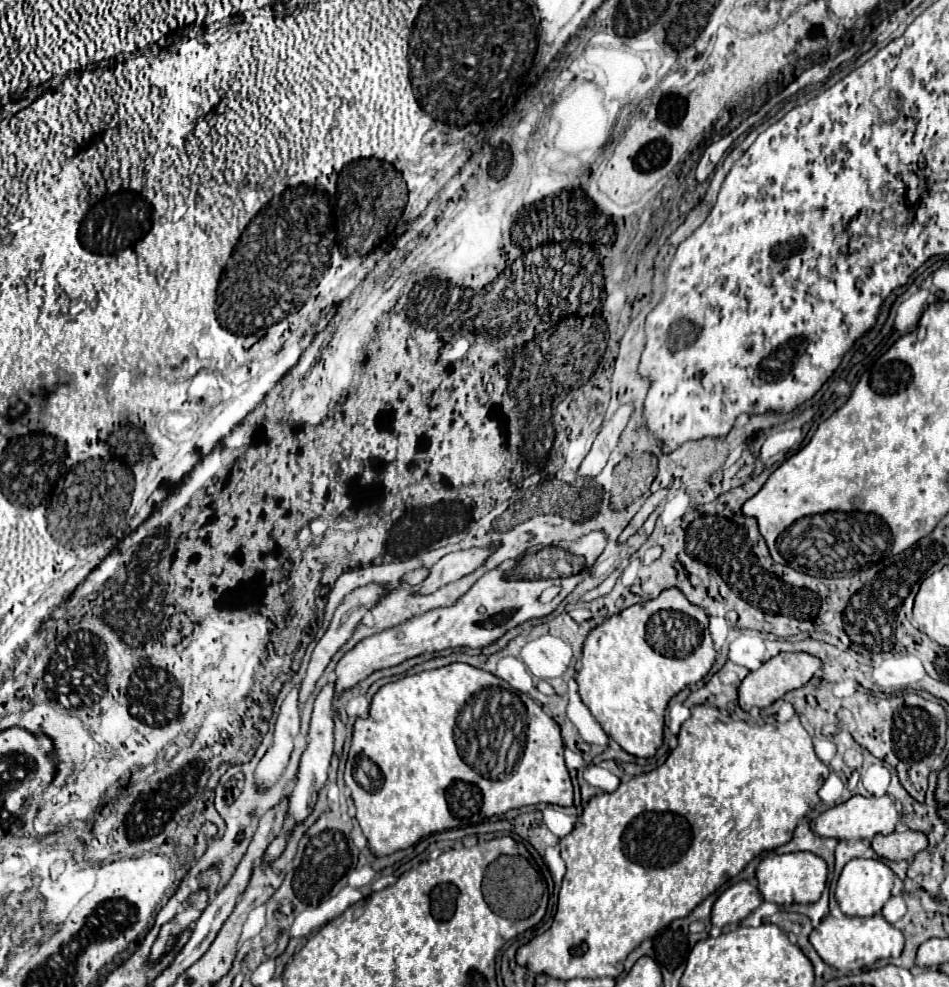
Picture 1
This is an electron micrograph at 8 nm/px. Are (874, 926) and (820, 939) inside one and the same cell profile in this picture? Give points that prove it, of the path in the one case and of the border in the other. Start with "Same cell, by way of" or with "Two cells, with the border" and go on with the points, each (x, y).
Same cell, by way of (846, 931)

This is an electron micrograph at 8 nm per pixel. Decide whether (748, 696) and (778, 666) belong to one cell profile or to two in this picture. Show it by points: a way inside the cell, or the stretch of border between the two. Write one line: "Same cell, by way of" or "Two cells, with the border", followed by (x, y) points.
Same cell, by way of (759, 678)

